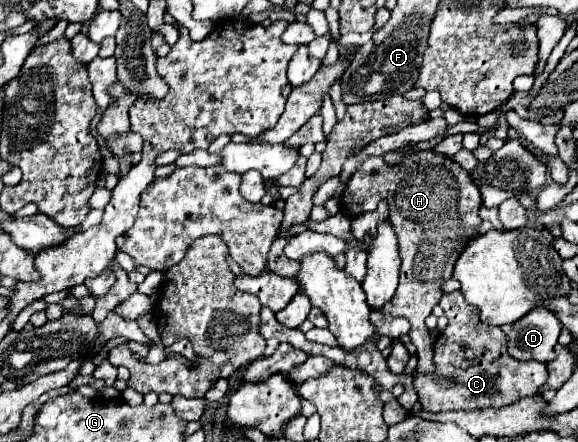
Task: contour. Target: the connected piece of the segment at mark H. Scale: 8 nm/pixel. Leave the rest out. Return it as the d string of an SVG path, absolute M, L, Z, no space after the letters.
M402 147L400 151L404 153L404 161L402 161L402 165L396 165L396 167L388 167L388 165L384 163L382 157L368 157L368 159L362 163L362 167L350 177L350 181L348 181L348 185L346 185L346 191L344 191L342 199L340 199L340 213L348 215L348 217L356 217L356 215L360 215L360 213L374 211L376 205L380 203L380 199L388 199L388 205L390 205L390 217L388 217L388 219L390 219L392 227L396 229L396 235L398 235L398 241L400 241L400 259L402 259L402 267L400 267L400 285L398 285L394 297L392 297L386 305L382 305L382 309L378 309L378 311L382 311L384 315L404 317L404 319L410 321L410 325L412 325L410 337L412 337L412 343L418 347L418 367L416 367L416 375L430 375L430 373L436 373L436 371L434 371L434 361L432 361L432 341L434 341L434 339L430 337L430 333L428 333L424 321L426 321L426 317L432 313L432 307L438 305L438 301L440 301L440 297L442 297L442 289L440 289L440 287L442 287L442 283L444 283L446 279L452 277L452 269L454 269L454 263L456 263L458 255L460 255L462 249L468 245L468 241L470 241L474 235L478 235L478 227L480 227L480 223L482 223L482 219L478 217L478 207L482 205L482 199L480 199L478 187L470 181L470 173L468 173L466 169L462 169L458 163L454 163L452 159L442 157L442 155L434 153L434 151L410 151L410 147Z

